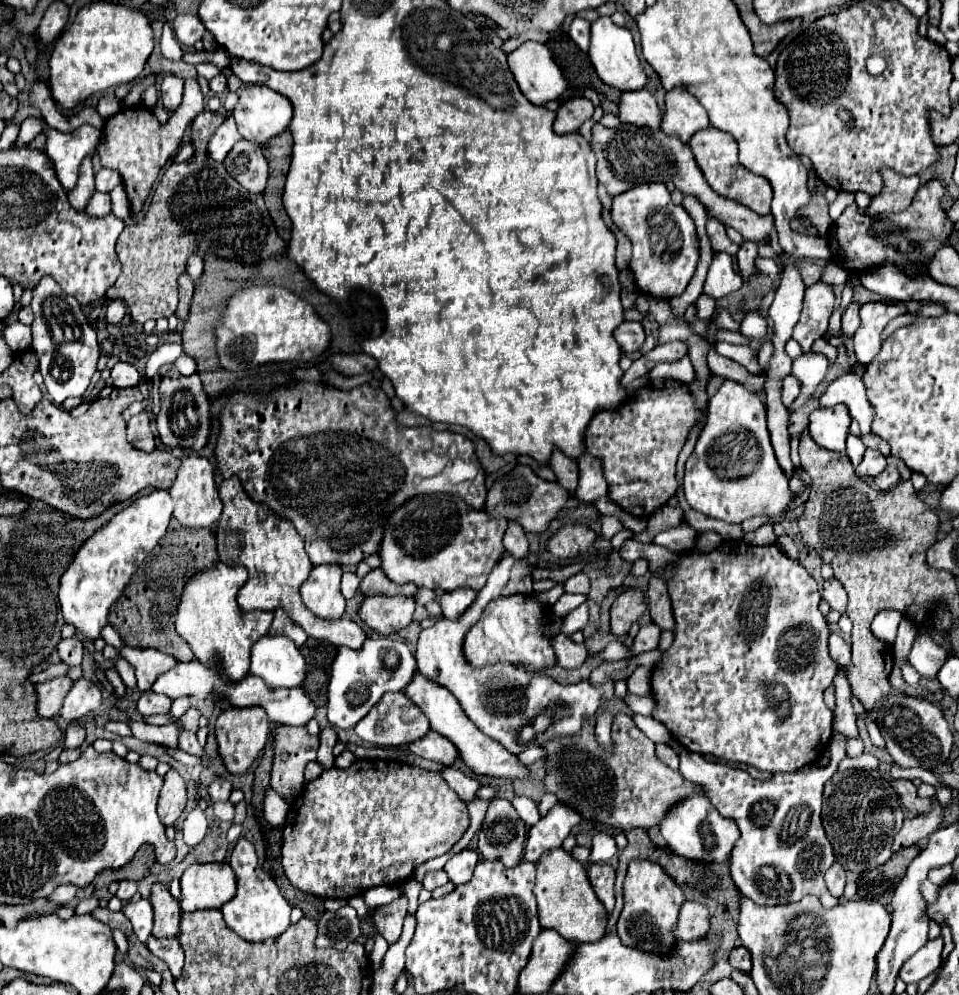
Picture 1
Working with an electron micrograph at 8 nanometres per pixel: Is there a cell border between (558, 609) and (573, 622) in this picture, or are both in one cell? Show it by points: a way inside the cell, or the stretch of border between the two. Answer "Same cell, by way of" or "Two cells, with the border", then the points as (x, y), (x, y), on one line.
Two cells, with the border (562, 619), (564, 619), (569, 613), (571, 613), (573, 609), (577, 609), (579, 605), (582, 605), (586, 602)

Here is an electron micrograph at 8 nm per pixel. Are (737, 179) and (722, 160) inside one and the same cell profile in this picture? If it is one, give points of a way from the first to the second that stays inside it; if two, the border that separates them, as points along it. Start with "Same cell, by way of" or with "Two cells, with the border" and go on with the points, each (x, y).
Same cell, by way of (725, 171)

